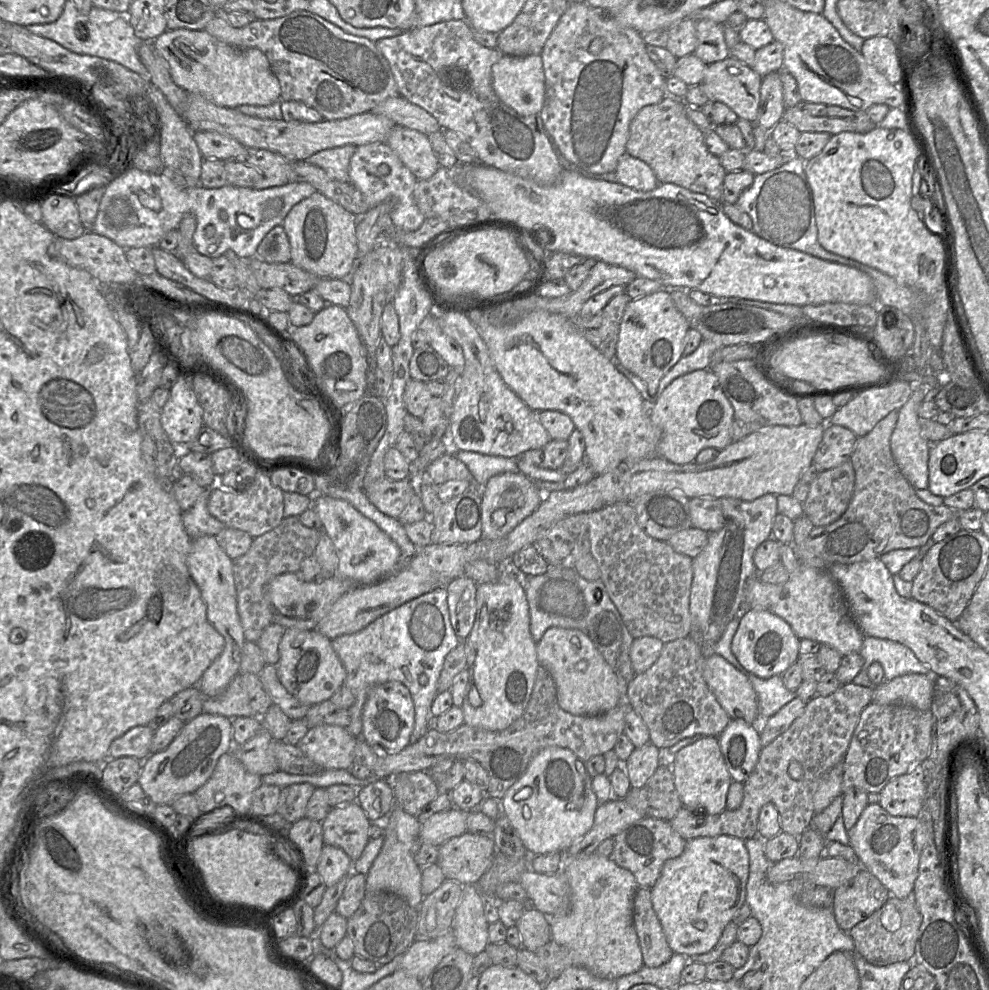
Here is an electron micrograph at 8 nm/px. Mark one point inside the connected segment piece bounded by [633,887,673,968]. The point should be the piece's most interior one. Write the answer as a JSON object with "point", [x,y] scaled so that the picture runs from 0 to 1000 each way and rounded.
{"point":[662,960]}

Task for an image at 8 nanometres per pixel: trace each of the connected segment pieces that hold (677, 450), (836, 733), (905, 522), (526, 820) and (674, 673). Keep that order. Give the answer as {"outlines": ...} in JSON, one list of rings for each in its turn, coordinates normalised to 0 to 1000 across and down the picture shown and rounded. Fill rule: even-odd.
{"outlines":[[[[718,373],[703,374],[681,383],[658,409],[658,425],[669,436],[664,461],[681,469],[696,469],[712,453],[732,454],[741,446],[741,419],[741,411]]],[[[860,689],[850,692],[837,703],[824,702],[816,709],[812,721],[793,740],[769,757],[765,772],[751,790],[751,808],[745,817],[733,817],[727,822],[717,823],[691,814],[676,829],[680,837],[693,848],[727,843],[754,848],[766,843],[768,818],[774,812],[781,811],[788,820],[791,839],[808,846],[824,823],[822,805],[831,784],[851,771],[870,722],[882,709],[883,699],[884,693],[874,694]],[[800,769],[810,772],[811,787],[799,785],[797,776]]],[[[909,414],[901,415],[875,440],[868,441],[859,461],[865,491],[856,515],[844,527],[825,531],[816,545],[816,554],[836,570],[861,570],[877,567],[907,555],[935,552],[953,528],[969,524],[969,516],[932,506],[926,494],[909,475],[901,457],[900,442]]],[[[562,754],[546,759],[506,810],[508,820],[538,864],[571,862],[598,837],[606,812],[592,771],[577,758]]],[[[701,644],[685,645],[672,649],[664,668],[634,690],[632,706],[655,734],[657,749],[666,757],[704,742],[727,744],[739,728],[712,687],[713,667],[711,655]]]]}

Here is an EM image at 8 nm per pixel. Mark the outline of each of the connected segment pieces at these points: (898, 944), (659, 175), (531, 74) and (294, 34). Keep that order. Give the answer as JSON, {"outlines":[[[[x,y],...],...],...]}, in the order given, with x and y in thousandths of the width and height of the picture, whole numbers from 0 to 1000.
{"outlines":[[[[922,900],[914,908],[901,905],[891,917],[866,933],[857,942],[863,951],[866,962],[878,973],[892,977],[918,971],[924,965],[931,932],[932,924]]],[[[674,96],[668,103],[650,108],[637,125],[633,155],[655,166],[665,185],[684,186],[729,203],[735,174],[716,152],[713,136],[696,119],[692,100]]],[[[508,55],[497,67],[497,88],[507,103],[525,116],[534,118],[545,115],[551,101],[551,76],[547,57]]],[[[309,10],[297,11],[289,16],[256,20],[251,25],[238,28],[219,14],[206,29],[220,40],[239,48],[260,48],[270,58],[276,74],[284,87],[282,102],[303,102],[322,112],[328,121],[344,121],[376,112],[392,99],[404,97],[391,60],[379,42],[347,31],[325,16]]]]}

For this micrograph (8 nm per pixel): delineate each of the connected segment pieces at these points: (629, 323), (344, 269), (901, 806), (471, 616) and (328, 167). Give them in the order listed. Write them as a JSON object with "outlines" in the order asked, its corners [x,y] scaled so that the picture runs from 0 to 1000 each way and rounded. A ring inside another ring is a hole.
{"outlines":[[[[668,293],[637,303],[632,311],[623,347],[623,368],[648,382],[662,399],[668,382],[691,360],[692,343],[698,329],[681,308],[677,293]]],[[[320,193],[297,207],[285,229],[291,239],[294,266],[324,281],[351,282],[358,274],[362,219]]],[[[923,774],[917,781],[900,788],[889,801],[890,814],[902,824],[931,824],[936,791],[934,775]]],[[[471,582],[461,584],[451,592],[456,630],[467,647],[472,646],[481,625],[482,592],[483,590]]],[[[348,146],[323,153],[311,159],[310,165],[326,170],[335,180],[344,184],[354,184],[353,166],[361,148]]]]}

